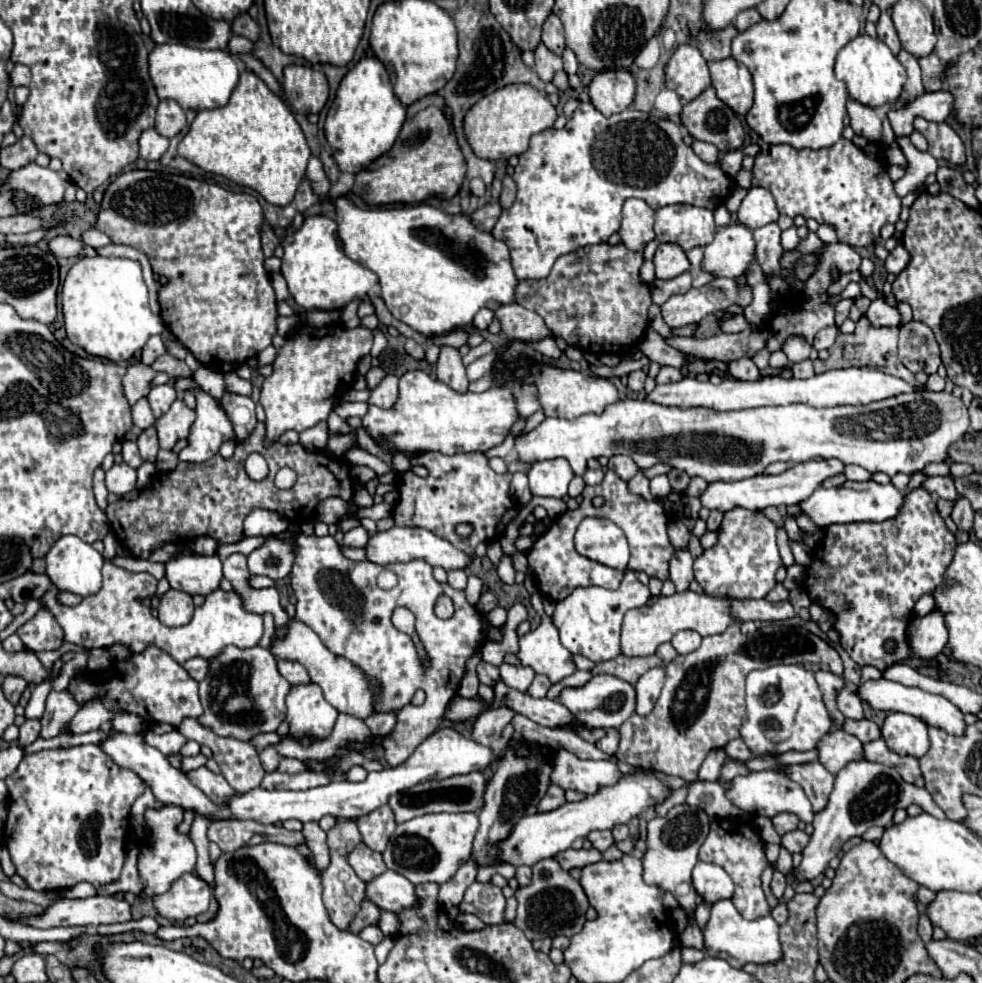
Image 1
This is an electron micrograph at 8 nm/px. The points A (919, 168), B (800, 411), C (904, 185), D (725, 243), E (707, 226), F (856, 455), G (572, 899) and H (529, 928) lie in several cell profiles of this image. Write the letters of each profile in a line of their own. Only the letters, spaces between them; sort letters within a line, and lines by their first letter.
A C
B F
D
E
G H

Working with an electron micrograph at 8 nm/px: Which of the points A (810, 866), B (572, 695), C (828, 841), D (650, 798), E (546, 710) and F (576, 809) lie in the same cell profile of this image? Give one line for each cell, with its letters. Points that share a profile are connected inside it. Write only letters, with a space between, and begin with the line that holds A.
A C
B
D F
E

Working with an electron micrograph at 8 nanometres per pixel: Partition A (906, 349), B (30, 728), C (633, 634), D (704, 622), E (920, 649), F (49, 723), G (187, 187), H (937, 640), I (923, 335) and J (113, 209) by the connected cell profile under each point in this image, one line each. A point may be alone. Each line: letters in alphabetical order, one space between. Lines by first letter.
A I
B
C D
E H
F
G J

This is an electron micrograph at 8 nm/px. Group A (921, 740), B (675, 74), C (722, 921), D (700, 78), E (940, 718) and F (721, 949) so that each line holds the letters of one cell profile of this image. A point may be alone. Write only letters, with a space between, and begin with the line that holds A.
A
B D
C F
E

